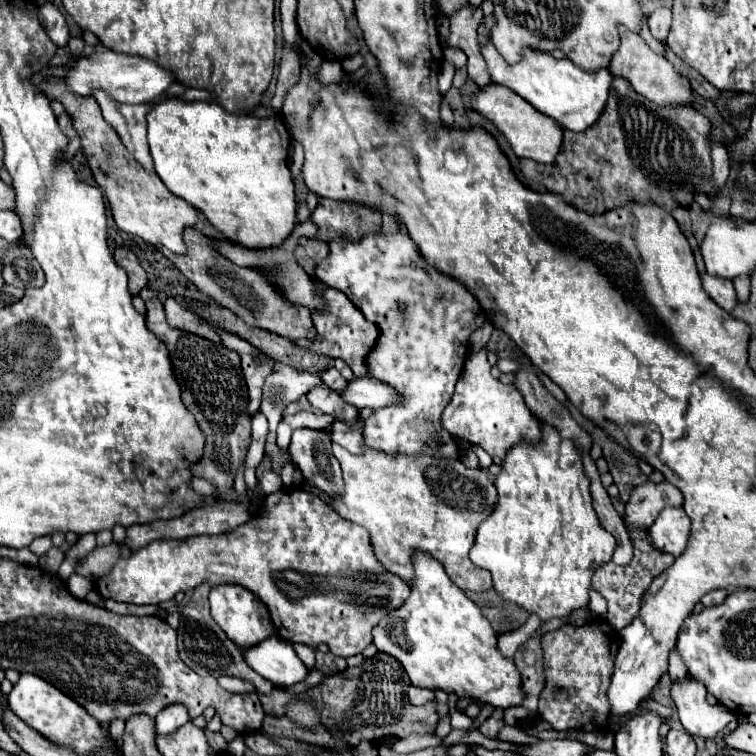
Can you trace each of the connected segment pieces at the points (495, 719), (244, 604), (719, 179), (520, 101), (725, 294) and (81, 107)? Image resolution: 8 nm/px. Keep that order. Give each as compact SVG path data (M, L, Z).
M494 710L494 712L490 714L490 718L488 718L478 730L480 730L484 736L488 736L488 738L496 738L496 734L498 734L500 728L504 728L502 710Z
M216 586L210 590L210 608L212 608L212 618L216 624L222 626L226 636L236 642L240 648L250 648L266 640L268 636L274 634L274 626L268 614L268 608L264 602L260 602L250 590L244 590L242 586Z
M712 142L712 162L714 162L714 182L716 186L724 186L730 172L730 158L726 146L720 142Z
M498 84L480 88L478 94L472 96L472 108L478 110L482 116L486 116L506 136L512 150L520 158L532 158L534 162L540 162L540 164L552 164L554 158L558 156L562 148L562 138L564 138L562 126L550 116L538 112L532 104L528 104L522 96L518 96L510 88L498 86Z
M704 274L704 276L702 276L702 286L704 286L704 290L708 292L708 296L710 296L718 306L722 306L724 310L730 312L730 310L736 306L738 300L736 300L736 292L734 292L732 280Z
M42 82L38 84L38 88L46 98L62 102L66 112L70 114L74 130L80 136L82 152L90 164L90 170L98 188L102 188L102 192L106 194L116 226L122 232L134 234L152 246L162 244L174 254L184 254L182 232L186 226L196 224L198 220L196 210L186 200L180 200L178 196L168 192L168 188L158 176L150 176L148 172L142 170L140 164L134 162L134 158L120 142L116 130L102 118L100 106L92 96L90 98L78 96L72 90L68 90L68 86L64 86L62 82L56 82L56 84Z

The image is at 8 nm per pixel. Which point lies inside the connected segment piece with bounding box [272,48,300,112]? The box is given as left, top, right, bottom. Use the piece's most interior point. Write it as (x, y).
(289, 66)

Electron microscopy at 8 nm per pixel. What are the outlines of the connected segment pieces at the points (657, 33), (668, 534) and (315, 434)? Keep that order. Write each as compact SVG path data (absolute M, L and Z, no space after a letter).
M658 8L656 12L650 14L648 18L648 28L652 32L652 36L660 42L666 40L668 36L668 30L670 30L670 22L672 22L672 12L670 8Z
M664 508L650 526L650 536L660 550L678 556L688 544L690 518L682 508Z
M298 428L288 448L292 462L302 470L304 478L328 498L336 500L344 494L342 470L332 454L332 440L324 430Z

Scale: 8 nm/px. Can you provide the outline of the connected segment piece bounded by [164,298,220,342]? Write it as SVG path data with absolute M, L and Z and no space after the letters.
M168 298L164 302L164 308L166 308L166 320L172 328L208 338L210 342L220 342L220 336L210 326L204 326L204 322L200 322L200 318L196 318L190 310L184 310L174 298Z

